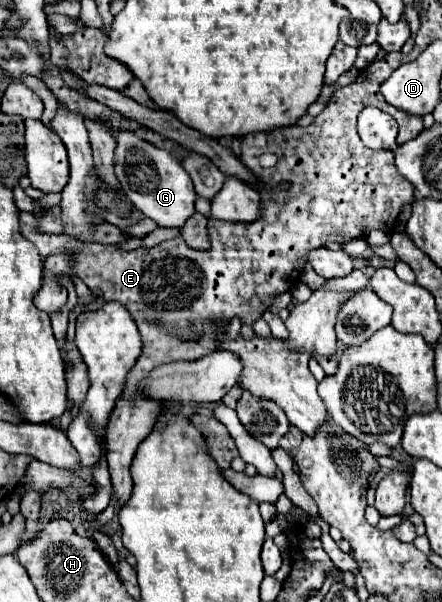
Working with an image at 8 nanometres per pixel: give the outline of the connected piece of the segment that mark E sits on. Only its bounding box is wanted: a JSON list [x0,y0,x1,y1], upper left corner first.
[19,55,423,505]

